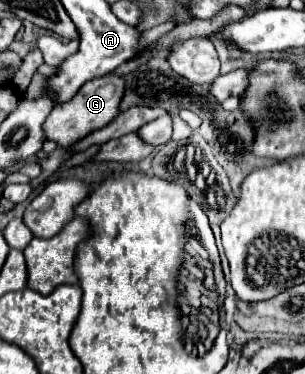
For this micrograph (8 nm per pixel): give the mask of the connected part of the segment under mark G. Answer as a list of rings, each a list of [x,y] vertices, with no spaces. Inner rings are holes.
[[[112,74],[94,78],[90,82],[86,82],[70,102],[64,104],[54,104],[52,112],[48,114],[46,122],[44,122],[44,138],[56,142],[62,148],[70,148],[74,146],[74,142],[86,138],[88,134],[92,134],[94,130],[100,130],[102,126],[106,126],[116,114],[118,114],[118,104],[124,96],[124,80]]]

